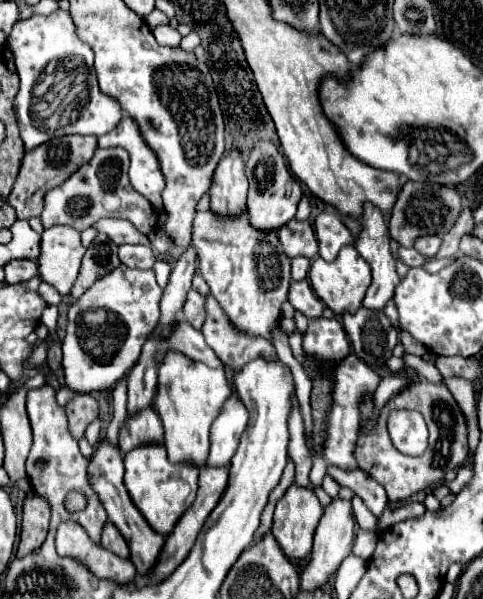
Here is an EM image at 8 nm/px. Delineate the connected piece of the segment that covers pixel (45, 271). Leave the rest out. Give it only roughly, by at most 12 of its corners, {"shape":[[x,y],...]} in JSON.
{"shape":[[75,228],[41,234],[39,274],[69,292],[85,246]]}

